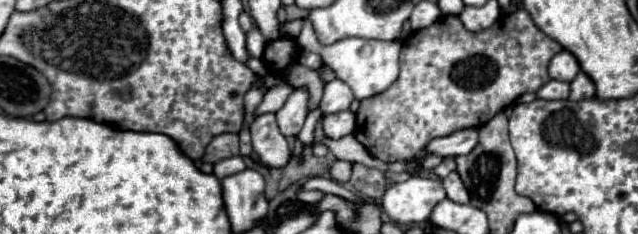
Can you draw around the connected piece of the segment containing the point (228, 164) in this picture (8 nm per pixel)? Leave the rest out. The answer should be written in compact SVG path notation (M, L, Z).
M228 157L228 159L222 159L214 165L214 175L218 179L224 179L230 175L234 175L246 168L244 159L242 157Z

